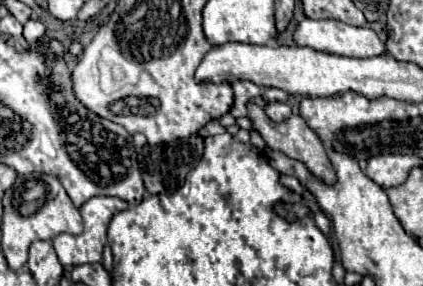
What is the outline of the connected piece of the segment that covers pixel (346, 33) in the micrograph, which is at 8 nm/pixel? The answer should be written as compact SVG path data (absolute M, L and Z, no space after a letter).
M303 19L295 31L295 43L317 49L317 51L325 51L325 53L335 53L335 55L345 55L345 57L361 57L361 59L387 53L385 43L377 37L377 33L371 27L353 27L343 21L335 21L335 19L317 19L317 21Z

